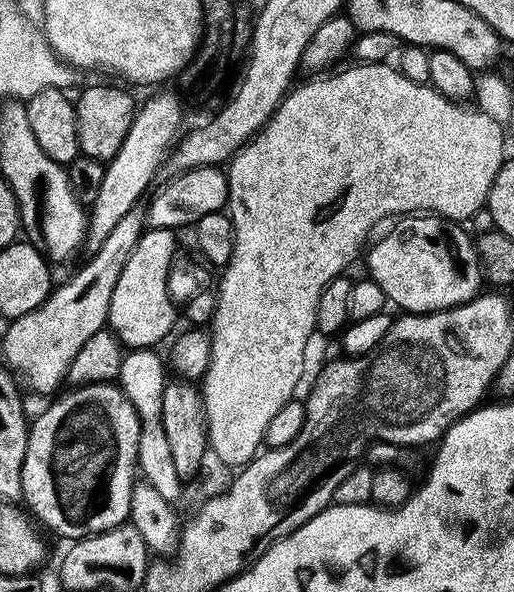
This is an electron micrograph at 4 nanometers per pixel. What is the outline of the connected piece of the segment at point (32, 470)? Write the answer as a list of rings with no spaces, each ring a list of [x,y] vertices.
[[[88,383],[68,390],[37,419],[34,418],[29,425],[26,456],[23,458],[23,468],[20,470],[20,488],[23,501],[26,500],[29,506],[27,506],[27,509],[42,526],[44,524],[58,535],[68,537],[68,540],[77,540],[114,529],[129,519],[130,500],[132,499],[133,488],[138,474],[138,452],[142,426],[136,408],[129,398],[125,396],[122,388],[115,383]]]

